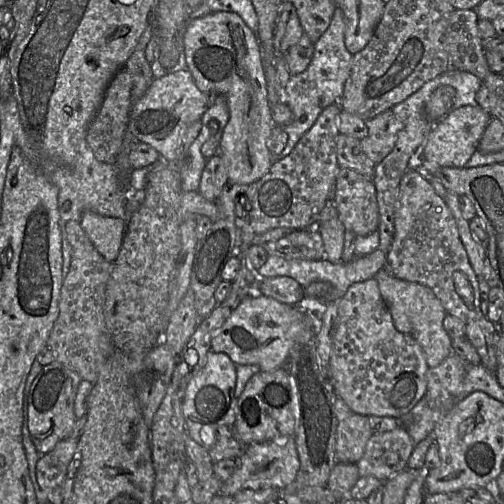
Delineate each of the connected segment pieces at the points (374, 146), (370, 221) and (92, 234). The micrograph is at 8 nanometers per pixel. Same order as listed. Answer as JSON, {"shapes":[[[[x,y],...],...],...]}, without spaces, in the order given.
{"shapes":[[[[386,110],[365,121],[368,134],[361,139],[365,155],[375,164],[380,163],[394,148],[399,132],[399,121],[393,110]]],[[[340,167],[336,176],[333,203],[345,230],[367,236],[378,230],[379,209],[372,179]]],[[[86,210],[81,214],[79,223],[95,249],[106,261],[112,263],[122,244],[126,220]]]]}

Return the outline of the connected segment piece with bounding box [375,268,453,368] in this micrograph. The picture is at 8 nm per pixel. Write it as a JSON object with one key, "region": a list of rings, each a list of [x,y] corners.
{"region":[[[384,268],[376,273],[375,279],[378,282],[381,297],[392,315],[395,328],[417,341],[424,352],[429,368],[438,366],[453,353],[452,340],[443,326],[447,312],[430,288],[398,279]]]}

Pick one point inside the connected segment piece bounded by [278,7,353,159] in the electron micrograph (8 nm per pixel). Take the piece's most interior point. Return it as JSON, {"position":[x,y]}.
{"position":[321,84]}

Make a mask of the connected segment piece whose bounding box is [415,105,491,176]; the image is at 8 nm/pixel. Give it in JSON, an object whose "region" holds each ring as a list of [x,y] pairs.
{"region":[[[465,105],[452,110],[430,131],[422,147],[421,158],[415,161],[416,167],[421,169],[426,176],[434,176],[441,167],[463,168],[478,149],[478,144],[490,119],[490,114],[479,105]]]}

